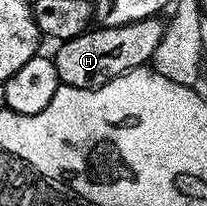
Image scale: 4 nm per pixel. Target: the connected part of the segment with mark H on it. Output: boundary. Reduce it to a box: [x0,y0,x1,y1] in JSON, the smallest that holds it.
[52,16,167,88]

